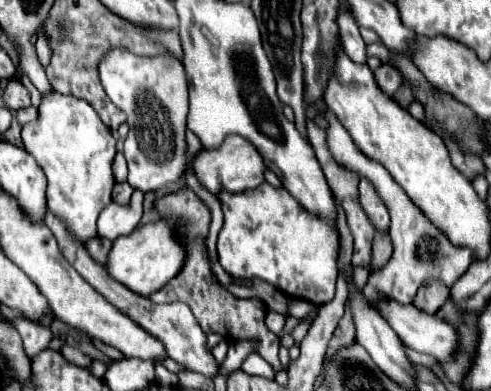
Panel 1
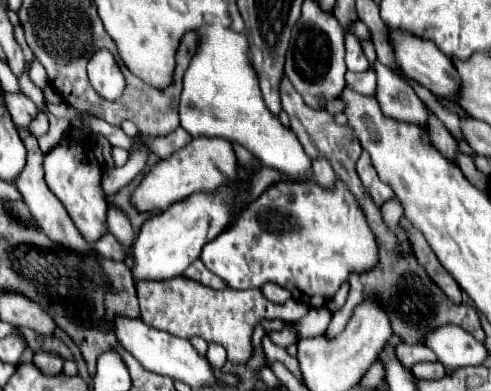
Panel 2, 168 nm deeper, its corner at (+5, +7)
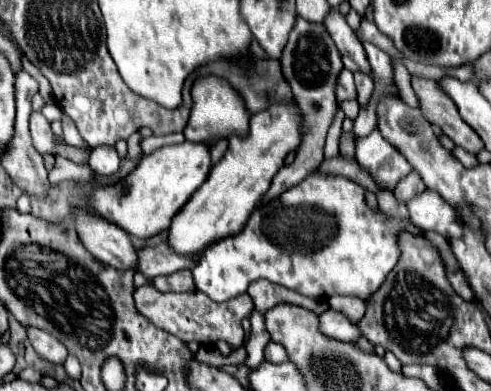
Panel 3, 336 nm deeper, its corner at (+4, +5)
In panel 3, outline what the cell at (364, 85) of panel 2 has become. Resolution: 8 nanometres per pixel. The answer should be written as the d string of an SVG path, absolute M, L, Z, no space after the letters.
M346 69L338 75L336 97L338 97L338 101L356 101L356 99L358 99L358 95L356 95L356 85L354 85L354 79L352 79L352 73L346 71Z

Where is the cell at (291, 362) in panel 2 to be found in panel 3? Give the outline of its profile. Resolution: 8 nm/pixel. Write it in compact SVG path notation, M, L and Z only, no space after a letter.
M252 311L250 315L250 323L252 323L252 331L250 331L250 337L246 341L246 351L248 351L248 357L246 357L246 365L256 369L264 363L264 347L268 345L270 341L270 335L264 327L264 317L258 313L258 311Z

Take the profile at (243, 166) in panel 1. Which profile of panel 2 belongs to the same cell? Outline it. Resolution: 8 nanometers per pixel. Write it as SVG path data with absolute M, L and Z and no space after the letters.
M197 137L191 139L185 147L177 149L171 157L161 159L157 165L151 167L151 171L141 179L137 189L131 195L131 205L139 213L161 213L169 205L199 193L199 191L213 191L217 185L223 185L225 181L231 181L237 177L235 173L235 153L229 141L219 137Z

